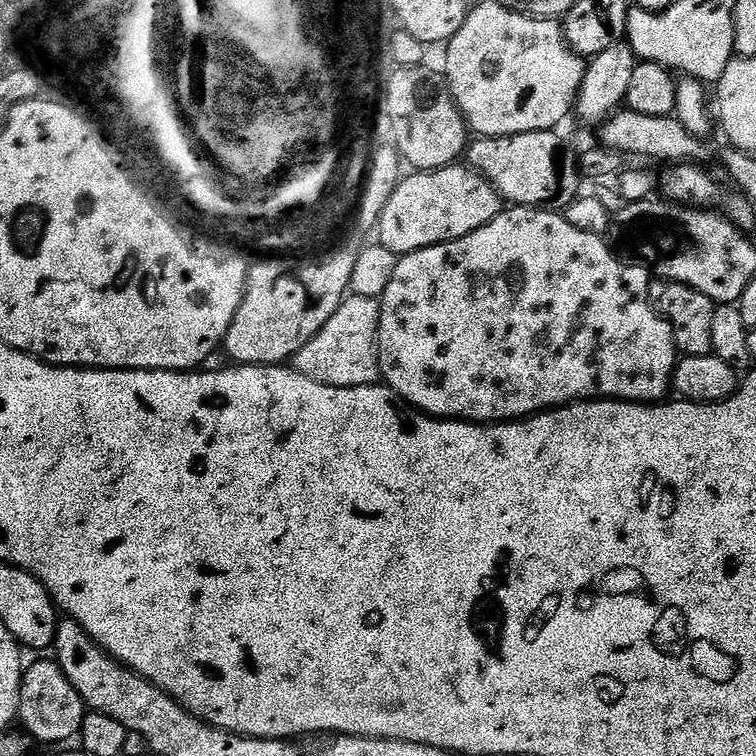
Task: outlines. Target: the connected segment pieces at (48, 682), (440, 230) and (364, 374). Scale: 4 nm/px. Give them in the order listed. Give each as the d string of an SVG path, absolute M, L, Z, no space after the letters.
M55 659L36 660L29 663L24 669L24 676L21 678L21 706L18 724L25 728L34 739L40 744L64 744L67 740L75 741L82 730L82 722L86 715L84 699L70 686L70 678L62 674L62 666L57 664Z
M457 162L433 172L413 171L408 175L401 179L394 194L390 194L378 217L379 243L396 257L423 248L447 246L452 240L463 240L466 234L478 232L482 226L493 223L502 210L498 190L463 163Z
M350 294L338 310L302 348L295 353L292 367L320 385L349 388L375 383L380 377L377 334L380 330L381 308L377 298Z

